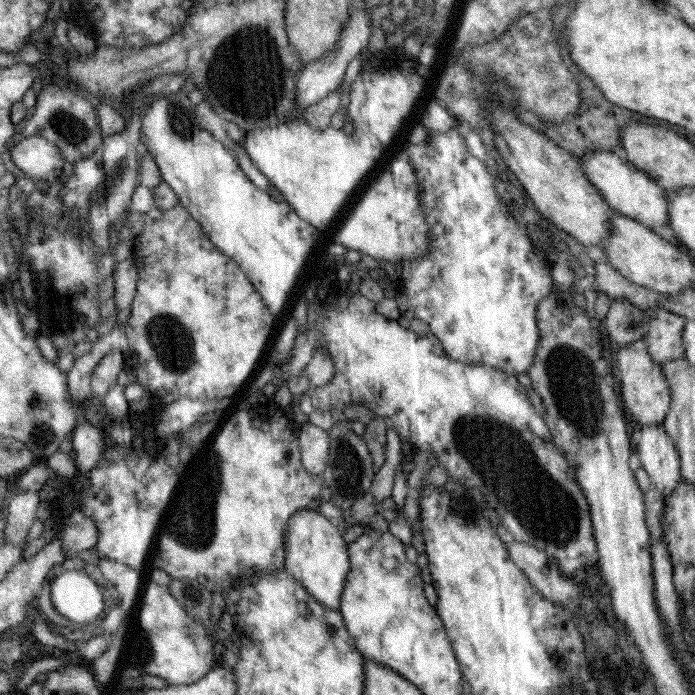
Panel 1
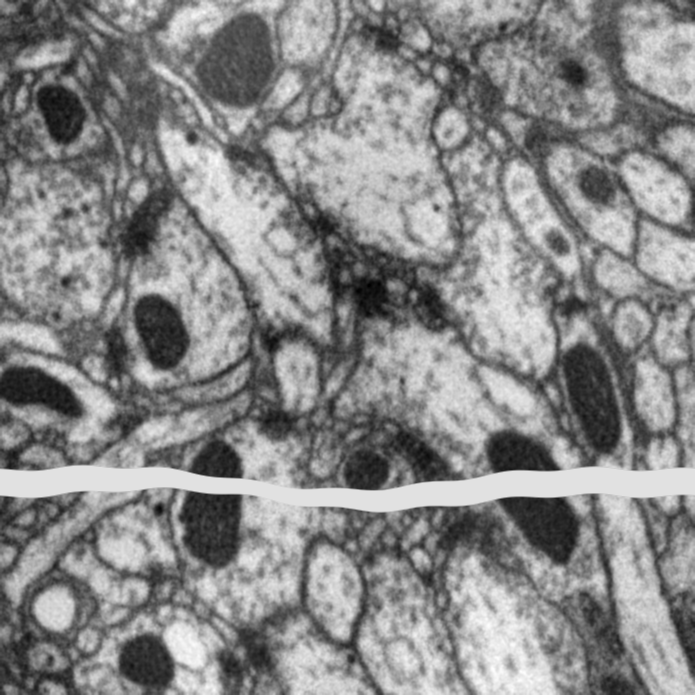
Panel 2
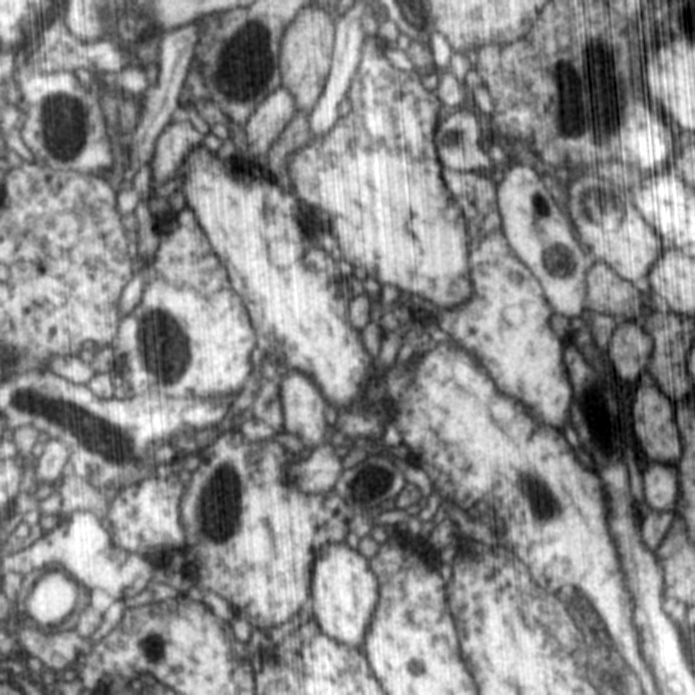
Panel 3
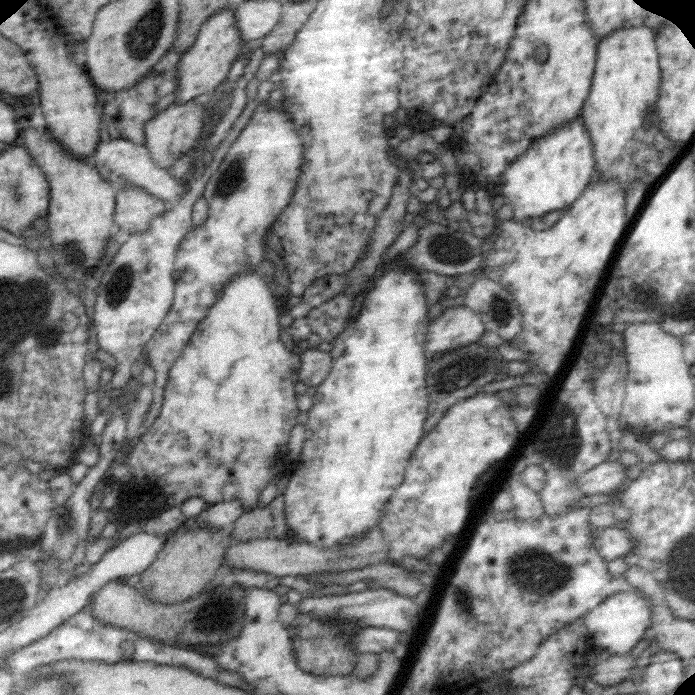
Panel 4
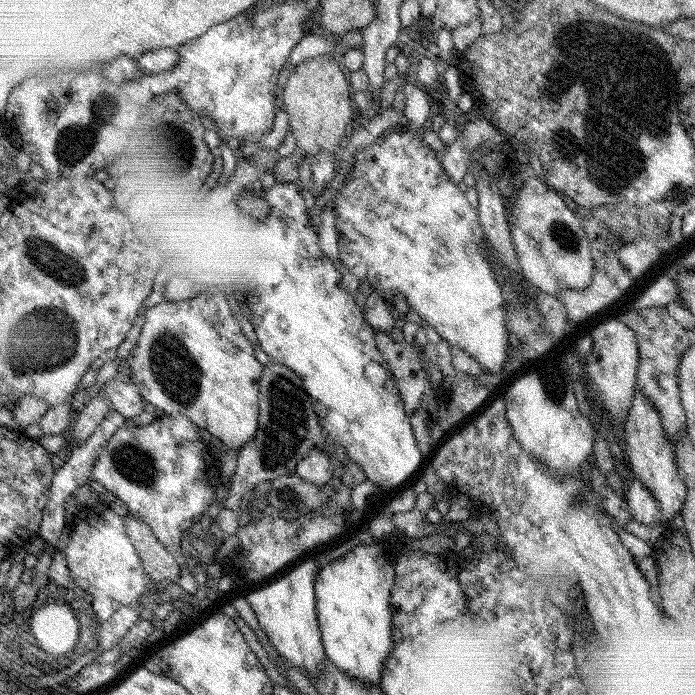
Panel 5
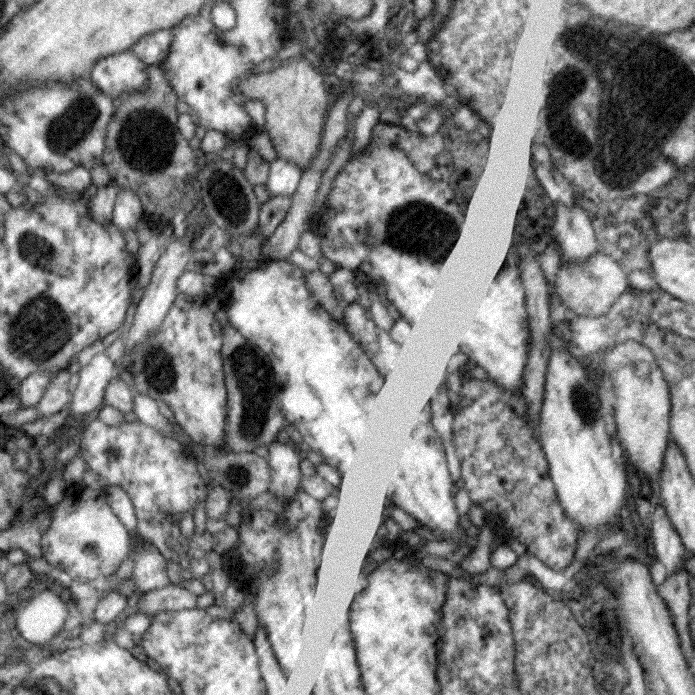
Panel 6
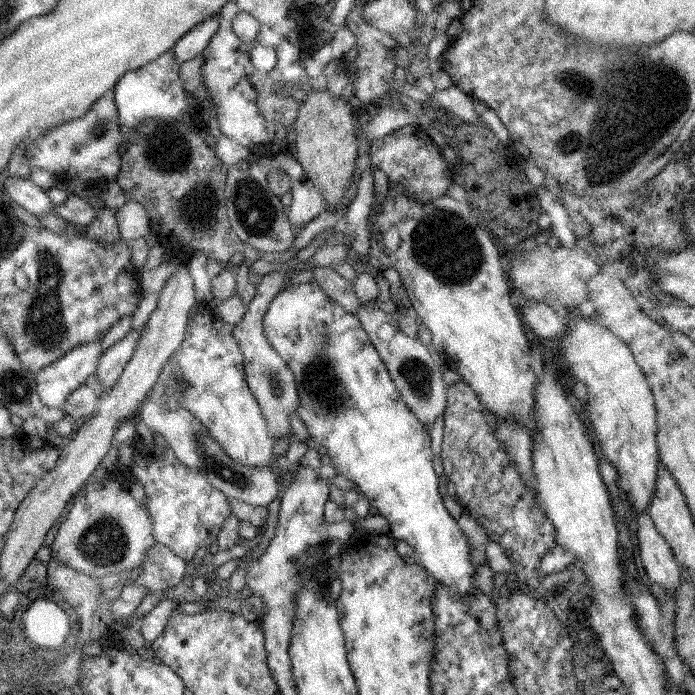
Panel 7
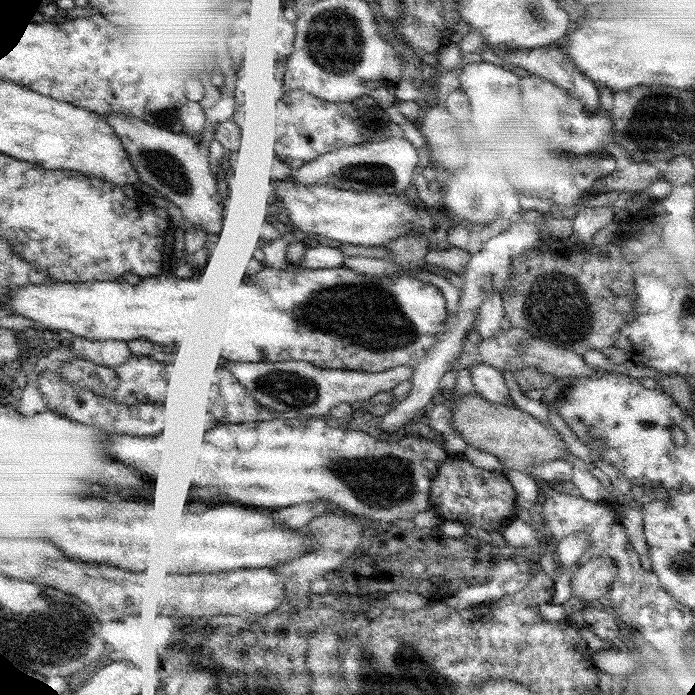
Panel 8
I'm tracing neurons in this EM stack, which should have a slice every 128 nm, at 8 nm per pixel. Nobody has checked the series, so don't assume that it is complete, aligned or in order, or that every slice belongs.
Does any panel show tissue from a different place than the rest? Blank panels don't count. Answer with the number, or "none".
none

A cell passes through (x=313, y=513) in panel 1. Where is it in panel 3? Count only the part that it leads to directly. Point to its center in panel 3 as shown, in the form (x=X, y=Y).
(x=344, y=591)

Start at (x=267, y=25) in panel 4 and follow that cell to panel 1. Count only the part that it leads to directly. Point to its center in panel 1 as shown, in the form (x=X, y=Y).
(x=658, y=455)

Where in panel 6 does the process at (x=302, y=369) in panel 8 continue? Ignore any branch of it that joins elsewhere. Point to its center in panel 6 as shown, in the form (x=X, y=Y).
(x=386, y=356)

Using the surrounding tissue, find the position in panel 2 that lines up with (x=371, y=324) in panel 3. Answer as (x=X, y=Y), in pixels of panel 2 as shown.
(x=371, y=307)

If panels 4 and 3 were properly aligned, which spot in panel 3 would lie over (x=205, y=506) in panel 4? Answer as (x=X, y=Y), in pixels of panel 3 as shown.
(x=338, y=133)

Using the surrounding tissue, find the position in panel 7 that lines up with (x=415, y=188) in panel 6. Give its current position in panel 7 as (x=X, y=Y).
(x=439, y=195)

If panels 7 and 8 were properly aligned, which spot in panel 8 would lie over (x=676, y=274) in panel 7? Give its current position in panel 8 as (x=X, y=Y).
(x=229, y=662)

